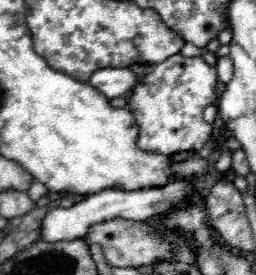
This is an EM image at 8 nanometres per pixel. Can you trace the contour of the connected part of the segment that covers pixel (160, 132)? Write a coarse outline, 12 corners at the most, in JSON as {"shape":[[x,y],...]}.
{"shape":[[203,57],[133,65],[139,147],[201,151],[217,101]]}

